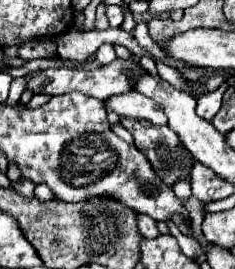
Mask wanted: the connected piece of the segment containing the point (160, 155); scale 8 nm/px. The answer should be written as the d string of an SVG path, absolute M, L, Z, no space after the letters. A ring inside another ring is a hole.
M119 118L121 126L127 128L131 134L133 134L133 140L135 140L135 148L145 154L145 158L151 162L153 170L157 172L157 176L173 188L173 184L181 178L187 178L189 176L189 168L183 164L185 158L181 154L181 148L179 148L179 138L173 130L169 130L169 126L153 126L151 122L145 122L141 118Z

